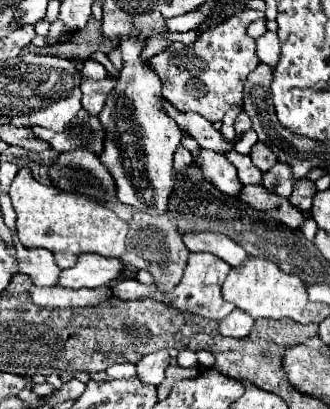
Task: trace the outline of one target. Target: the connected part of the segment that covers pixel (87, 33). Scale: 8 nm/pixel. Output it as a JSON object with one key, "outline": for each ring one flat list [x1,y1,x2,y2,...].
{"outline":[[94,19,88,21,88,25,82,31,72,33,70,41,62,41,62,43,54,43,52,47,52,55,58,57,66,57,66,59,86,59,90,53,94,51,104,51,108,53,112,49,112,45,116,45,116,41,106,39,104,35,100,35,100,25,98,21,94,23]]}

